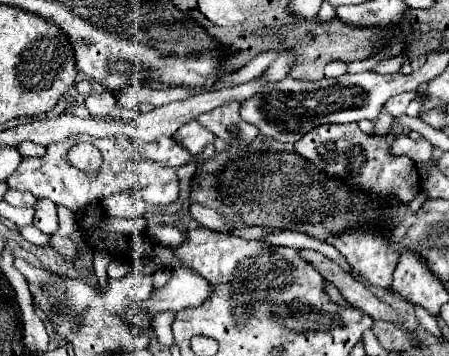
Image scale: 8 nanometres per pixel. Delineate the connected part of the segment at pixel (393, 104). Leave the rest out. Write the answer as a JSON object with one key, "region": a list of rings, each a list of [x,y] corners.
{"region":[[[414,90],[414,92],[404,92],[404,94],[398,94],[398,96],[392,96],[392,98],[384,104],[384,108],[386,108],[394,118],[398,118],[398,116],[406,114],[406,108],[408,108],[408,104],[410,104],[414,98],[416,98],[416,90]]]}

